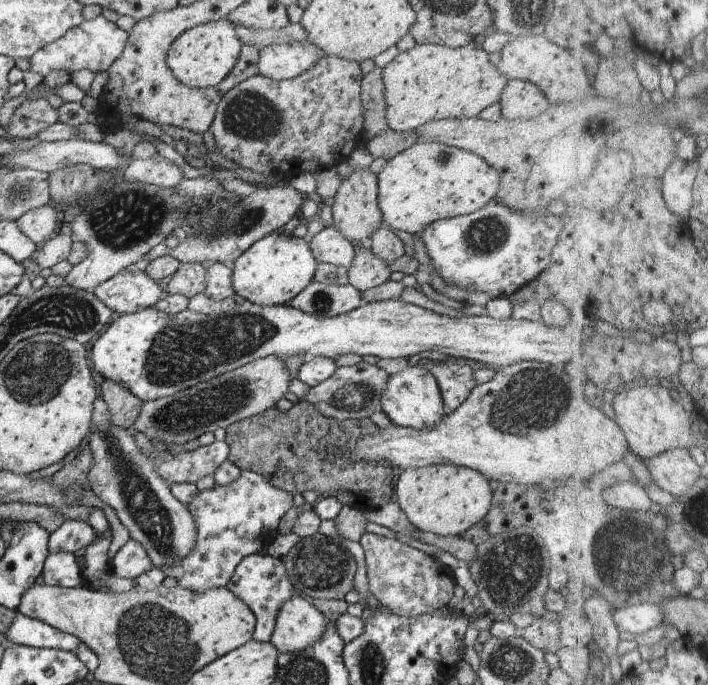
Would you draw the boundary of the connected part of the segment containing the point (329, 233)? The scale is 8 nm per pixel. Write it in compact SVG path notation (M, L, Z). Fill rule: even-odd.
M334 226L325 227L308 241L314 258L326 264L350 268L356 256L356 244L346 240Z

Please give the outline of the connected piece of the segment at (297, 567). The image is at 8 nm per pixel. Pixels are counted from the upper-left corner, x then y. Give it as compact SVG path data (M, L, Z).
M318 531L312 537L300 539L290 554L282 558L288 565L290 582L300 596L342 600L353 589L356 560L338 538L332 539Z

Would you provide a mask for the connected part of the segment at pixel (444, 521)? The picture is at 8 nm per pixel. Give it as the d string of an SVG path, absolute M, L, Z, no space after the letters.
M434 464L404 469L395 484L395 495L408 520L418 531L436 536L462 536L465 530L480 522L490 510L493 491L488 482L489 479L477 470Z

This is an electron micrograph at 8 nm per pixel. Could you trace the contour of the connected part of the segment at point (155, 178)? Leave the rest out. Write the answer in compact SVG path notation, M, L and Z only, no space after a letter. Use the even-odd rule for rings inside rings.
M157 153L146 159L132 158L119 177L128 182L142 182L160 188L170 188L183 179L183 174L180 166L176 166Z

